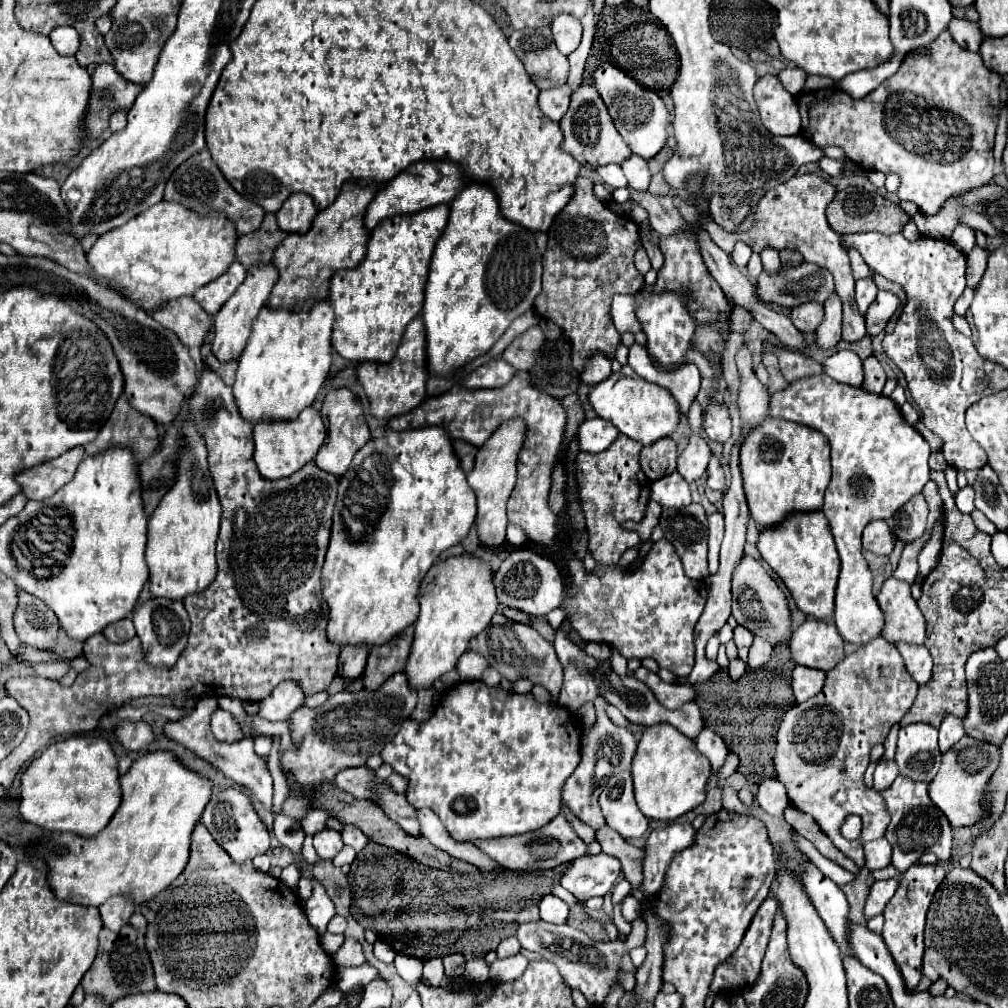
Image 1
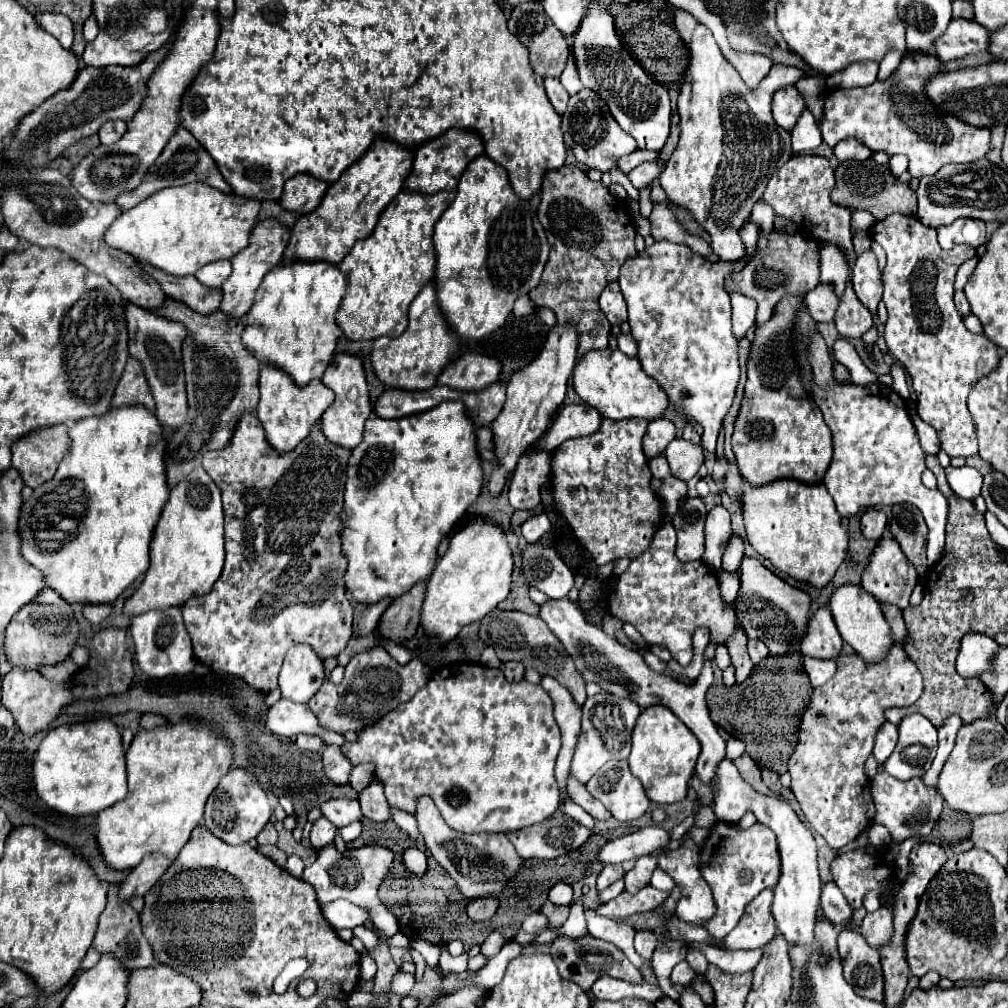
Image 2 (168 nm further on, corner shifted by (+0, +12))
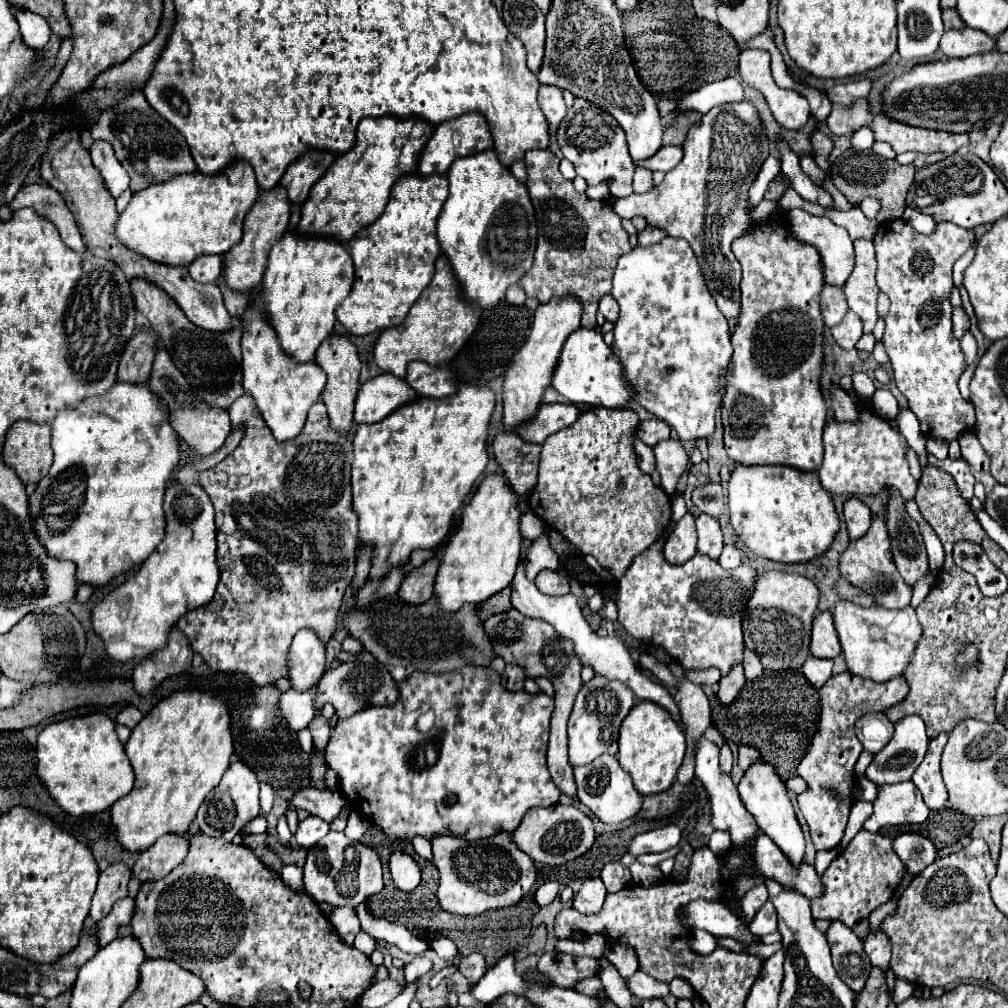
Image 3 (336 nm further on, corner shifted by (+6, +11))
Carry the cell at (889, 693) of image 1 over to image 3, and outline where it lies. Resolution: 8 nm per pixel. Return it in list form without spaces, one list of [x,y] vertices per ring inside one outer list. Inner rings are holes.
[[[850,672],[832,676],[828,684],[824,684],[824,688],[820,690],[820,730],[816,732],[816,738],[812,738],[812,744],[798,766],[798,774],[808,782],[808,790],[798,794],[798,808],[808,822],[810,838],[816,850],[830,850],[838,846],[844,836],[850,808],[854,804],[850,798],[850,788],[856,782],[854,764],[862,752],[862,744],[852,732],[854,722],[864,716],[864,712],[888,710],[890,706],[904,700],[906,694],[908,684],[904,676],[898,676],[892,682],[888,680],[888,684],[872,684],[872,680],[860,680]]]

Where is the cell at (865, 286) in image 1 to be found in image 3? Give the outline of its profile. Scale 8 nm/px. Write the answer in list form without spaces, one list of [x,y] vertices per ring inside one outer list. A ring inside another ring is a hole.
[[[856,240],[854,250],[856,250],[856,266],[844,284],[844,292],[850,310],[856,312],[864,322],[864,334],[870,334],[878,320],[876,296],[880,292],[874,282],[876,274],[874,244],[872,240]]]

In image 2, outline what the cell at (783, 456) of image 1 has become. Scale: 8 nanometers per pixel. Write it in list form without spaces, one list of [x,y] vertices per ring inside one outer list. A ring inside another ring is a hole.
[[[786,297],[776,305],[776,311],[772,319],[764,325],[758,325],[756,339],[750,349],[750,361],[748,361],[748,381],[746,391],[742,399],[740,413],[734,423],[734,435],[732,435],[732,447],[736,455],[736,465],[740,469],[740,475],[752,485],[752,487],[764,487],[780,479],[794,479],[806,485],[822,483],[826,469],[832,461],[832,433],[828,425],[824,423],[824,417],[816,403],[810,399],[808,391],[800,385],[796,359],[788,349],[792,349],[790,341],[790,329],[796,317],[796,309],[802,297]]]

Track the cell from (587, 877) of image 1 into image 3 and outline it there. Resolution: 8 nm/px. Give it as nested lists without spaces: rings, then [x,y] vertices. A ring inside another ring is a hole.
[[[676,824],[658,828],[658,830],[650,830],[644,834],[638,834],[632,844],[630,844],[630,854],[640,856],[646,852],[662,852],[662,850],[670,850],[674,846],[678,846],[678,840],[682,836],[682,830]]]

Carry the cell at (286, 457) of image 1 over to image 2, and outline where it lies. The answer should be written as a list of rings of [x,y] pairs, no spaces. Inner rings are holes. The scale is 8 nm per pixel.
[[[270,365],[262,367],[260,403],[256,407],[256,415],[262,423],[268,443],[280,453],[292,451],[302,439],[306,439],[312,427],[322,417],[322,413],[332,405],[332,401],[334,393],[322,381],[312,381],[306,387],[298,387],[284,371],[274,369]]]

